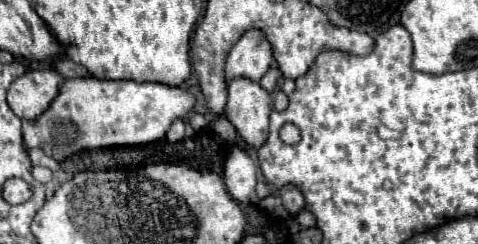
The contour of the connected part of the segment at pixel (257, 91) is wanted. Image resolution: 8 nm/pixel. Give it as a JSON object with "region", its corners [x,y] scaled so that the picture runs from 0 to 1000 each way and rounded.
{"region":[[[487,320],[479,336],[479,418],[471,484],[492,508],[504,566],[542,607],[563,541],[567,385],[525,320]]]}

